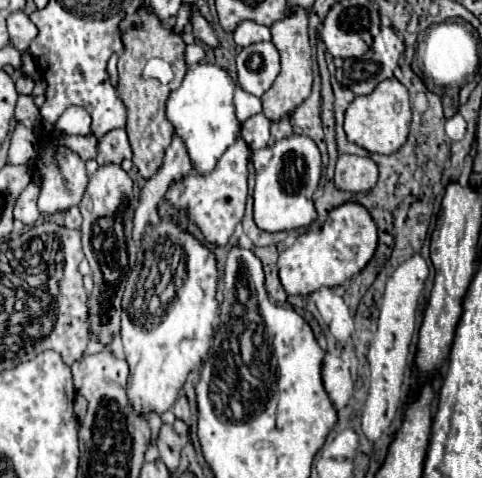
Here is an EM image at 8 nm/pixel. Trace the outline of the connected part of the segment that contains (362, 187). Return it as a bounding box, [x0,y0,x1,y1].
[334,156,378,192]

